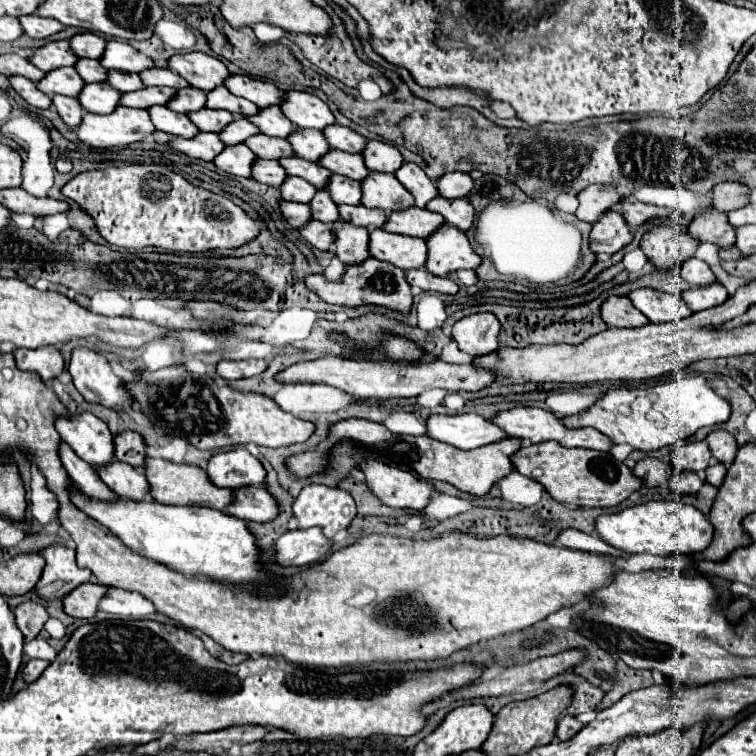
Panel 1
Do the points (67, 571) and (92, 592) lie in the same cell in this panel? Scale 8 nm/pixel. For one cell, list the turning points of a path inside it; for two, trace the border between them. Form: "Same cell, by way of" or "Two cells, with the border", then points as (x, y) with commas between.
Two cells, with the border (62, 600), (64, 600), (64, 597), (67, 597), (72, 591), (74, 591), (76, 587), (79, 587), (80, 585), (83, 585), (84, 583), (90, 581)

